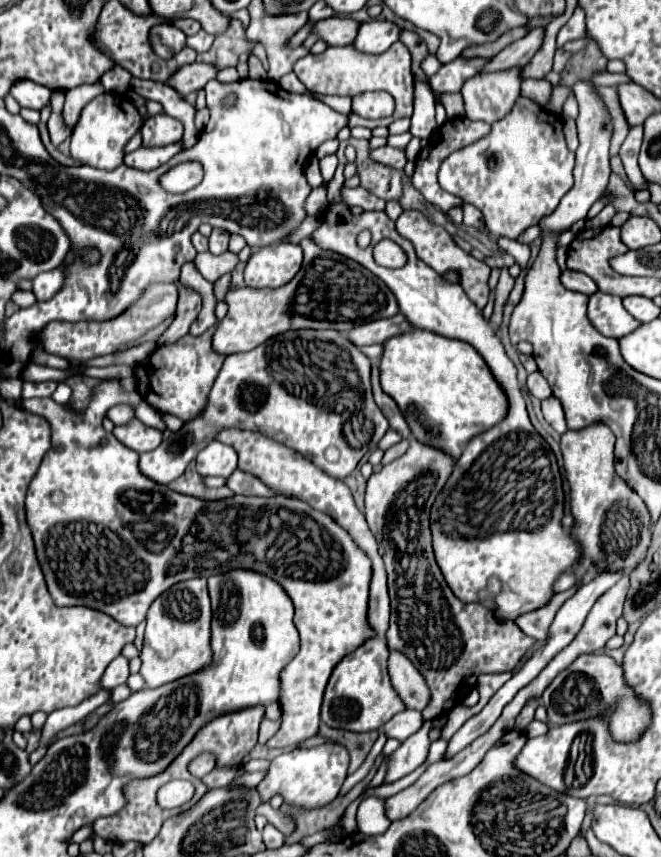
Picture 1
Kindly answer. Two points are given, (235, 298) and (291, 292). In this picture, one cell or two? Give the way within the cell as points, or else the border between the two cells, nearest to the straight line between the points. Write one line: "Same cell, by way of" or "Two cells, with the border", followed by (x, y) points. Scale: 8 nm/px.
Same cell, by way of (263, 301)

